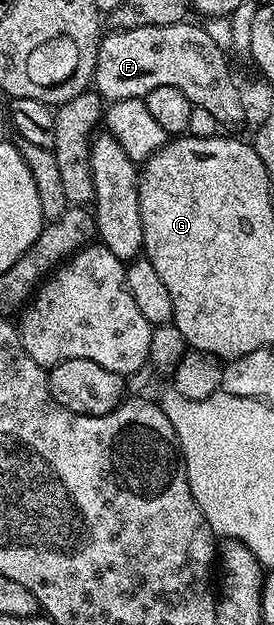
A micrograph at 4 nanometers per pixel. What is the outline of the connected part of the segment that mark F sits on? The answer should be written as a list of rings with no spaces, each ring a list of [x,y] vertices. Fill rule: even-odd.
[[[184,20],[168,26],[142,26],[128,30],[112,29],[111,34],[104,33],[99,40],[99,51],[95,61],[94,89],[100,98],[116,102],[126,98],[143,98],[153,88],[168,86],[181,88],[189,96],[192,106],[205,108],[219,122],[220,127],[240,125],[244,121],[241,106],[240,83],[235,83],[231,70],[227,67],[224,47],[218,46],[202,25],[194,26],[191,20]]]

